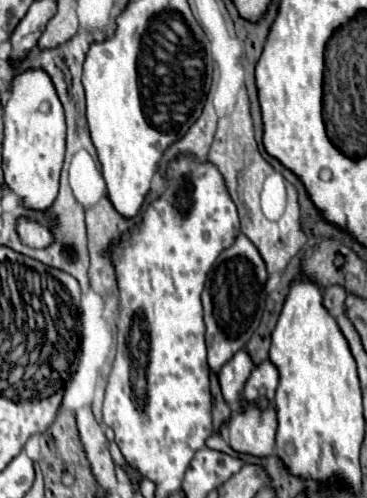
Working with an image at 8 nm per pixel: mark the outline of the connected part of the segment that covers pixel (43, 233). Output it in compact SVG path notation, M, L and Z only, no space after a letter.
M25 218L17 222L17 234L23 240L23 244L33 246L33 248L45 248L53 240L53 234L49 228L41 226L37 222L29 222Z

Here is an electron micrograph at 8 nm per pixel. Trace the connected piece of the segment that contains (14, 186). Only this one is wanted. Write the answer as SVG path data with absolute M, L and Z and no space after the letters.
M27 70L13 80L11 96L3 108L3 172L5 184L21 198L23 206L35 212L47 212L57 198L59 172L65 154L65 116L55 94L53 82L43 70Z

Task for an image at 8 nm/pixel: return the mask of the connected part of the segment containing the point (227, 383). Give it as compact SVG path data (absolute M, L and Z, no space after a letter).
M245 350L237 352L219 372L221 394L229 406L235 406L241 398L241 390L253 370L253 362Z

